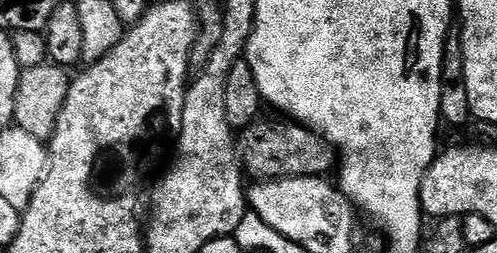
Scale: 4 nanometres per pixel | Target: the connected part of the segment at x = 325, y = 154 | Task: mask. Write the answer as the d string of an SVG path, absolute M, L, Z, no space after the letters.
M259 121L252 127L239 130L236 135L238 158L245 170L250 171L258 181L268 179L291 179L292 177L319 177L327 174L326 170L336 163L336 152L321 135L309 127L293 121L282 121L277 127L274 123Z

